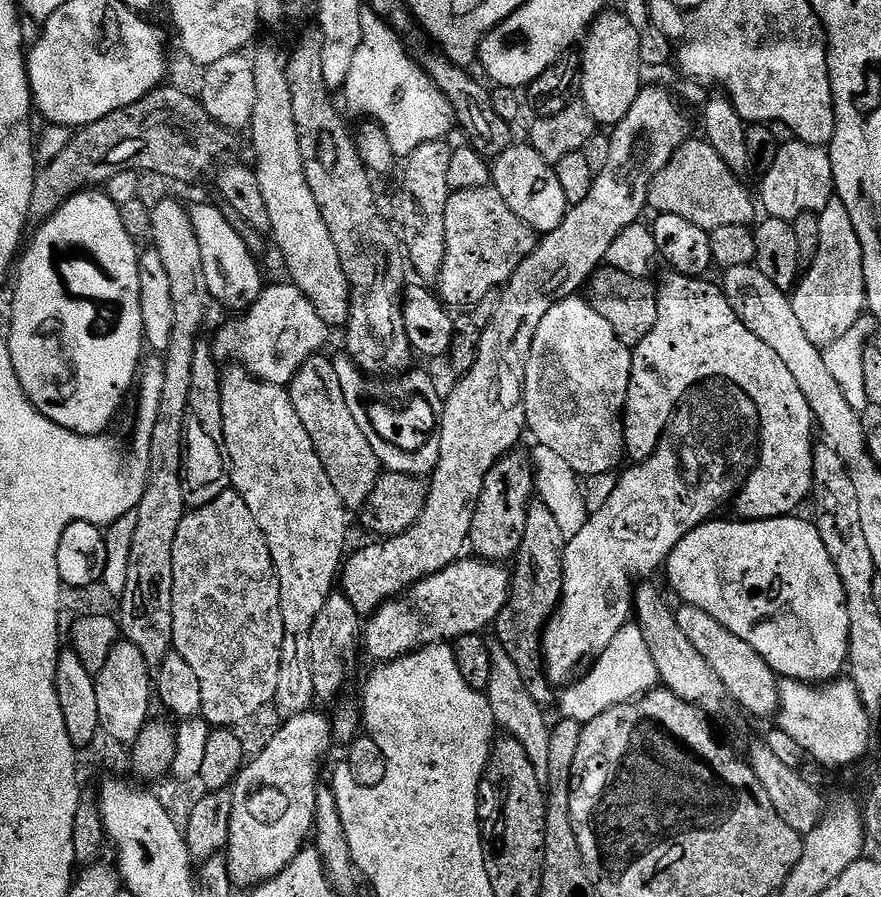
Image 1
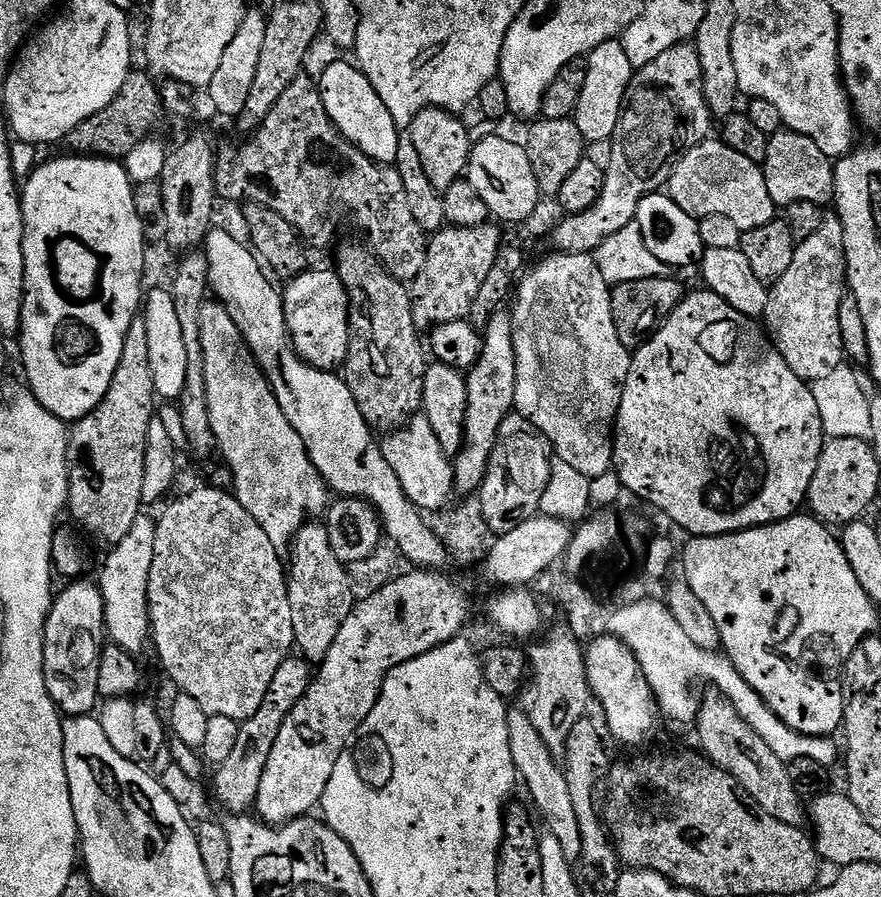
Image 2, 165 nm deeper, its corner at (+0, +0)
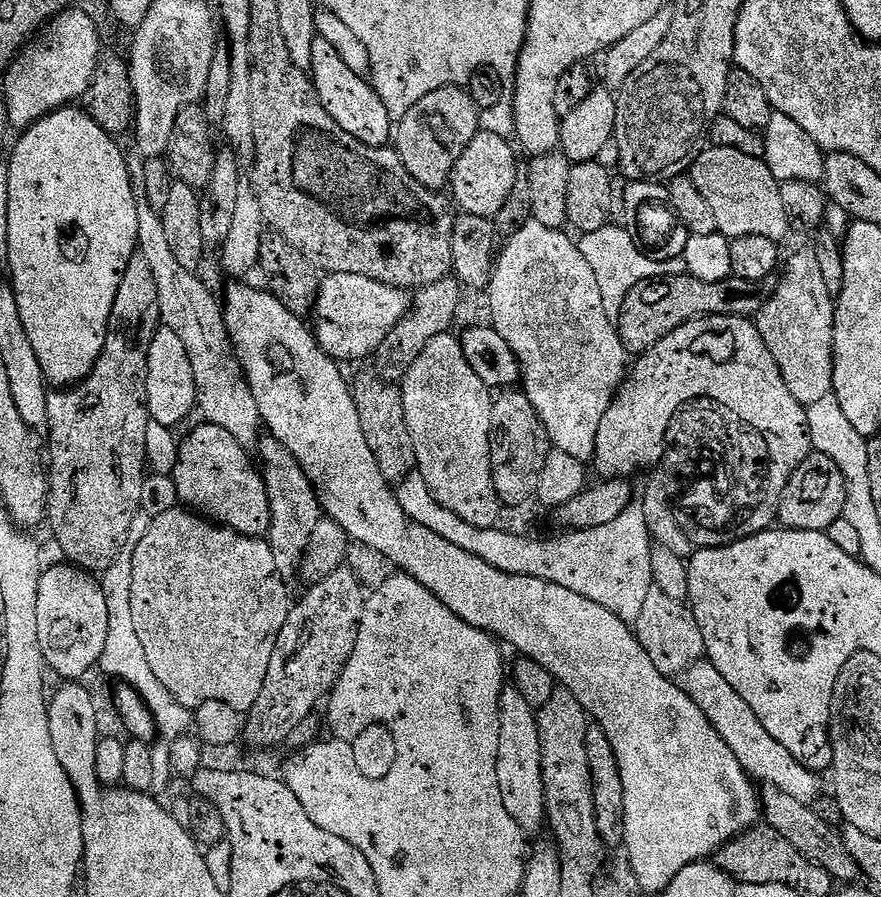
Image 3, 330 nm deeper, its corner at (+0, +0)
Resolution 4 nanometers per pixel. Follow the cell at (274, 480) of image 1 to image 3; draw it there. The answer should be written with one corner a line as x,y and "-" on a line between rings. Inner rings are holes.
132,154
127,157
128,173
132,179
134,198
138,206
138,238
136,246
138,255
146,258
150,271
154,274
154,282
158,286
158,306
160,307
160,318
163,327
174,330
178,338
182,338
182,346
186,346
186,354
190,354
190,366
194,370
194,382
196,383
196,395
198,397
198,412
207,423
214,426
222,426
222,430
230,430
234,438
243,448
252,450
257,447
262,436
262,421
258,402
254,394
248,388
248,379
244,376
244,367
232,348
232,340
228,336
228,327
224,321
224,309
221,301
212,297
212,292
199,279
197,273
186,270
174,259
174,253
166,239
166,230
162,227
160,213
155,212
146,198
146,170
144,169
145,159
139,154

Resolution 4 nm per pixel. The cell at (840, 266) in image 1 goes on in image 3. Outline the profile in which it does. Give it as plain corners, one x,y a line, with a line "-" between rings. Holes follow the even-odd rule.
811,250
805,252
796,252
792,257
787,257
786,263
782,268
782,276
780,285
776,290
765,299
763,308
756,313
754,323
756,328
762,334
762,342
766,342
766,346
770,350
770,354
774,354
774,362
778,362
778,370
782,370
782,378
786,382
786,386
790,386
790,394
794,394
794,398
798,398
798,402
805,406
814,402
822,402
822,398
833,395
832,391
832,351
834,350
834,330
836,329
836,306
834,298
830,294
830,290
826,290
826,281
822,278
822,270
818,266
818,258

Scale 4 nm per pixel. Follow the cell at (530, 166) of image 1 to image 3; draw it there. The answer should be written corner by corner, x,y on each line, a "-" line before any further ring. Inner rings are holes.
487,130
477,132
470,146
466,146
462,158
458,158
450,181
450,193
452,192
453,196
451,199
461,213
494,218
506,206
518,179
517,149
513,148
496,132

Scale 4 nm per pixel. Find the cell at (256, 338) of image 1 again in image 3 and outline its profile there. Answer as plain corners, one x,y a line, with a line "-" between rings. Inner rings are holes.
333,272
325,275
320,281
320,293
316,299
314,317
314,335
321,350
337,362
344,360
364,360
373,355
380,343
408,315
410,296
407,291
391,288
382,282
374,282
374,278
362,278
362,274
338,274

